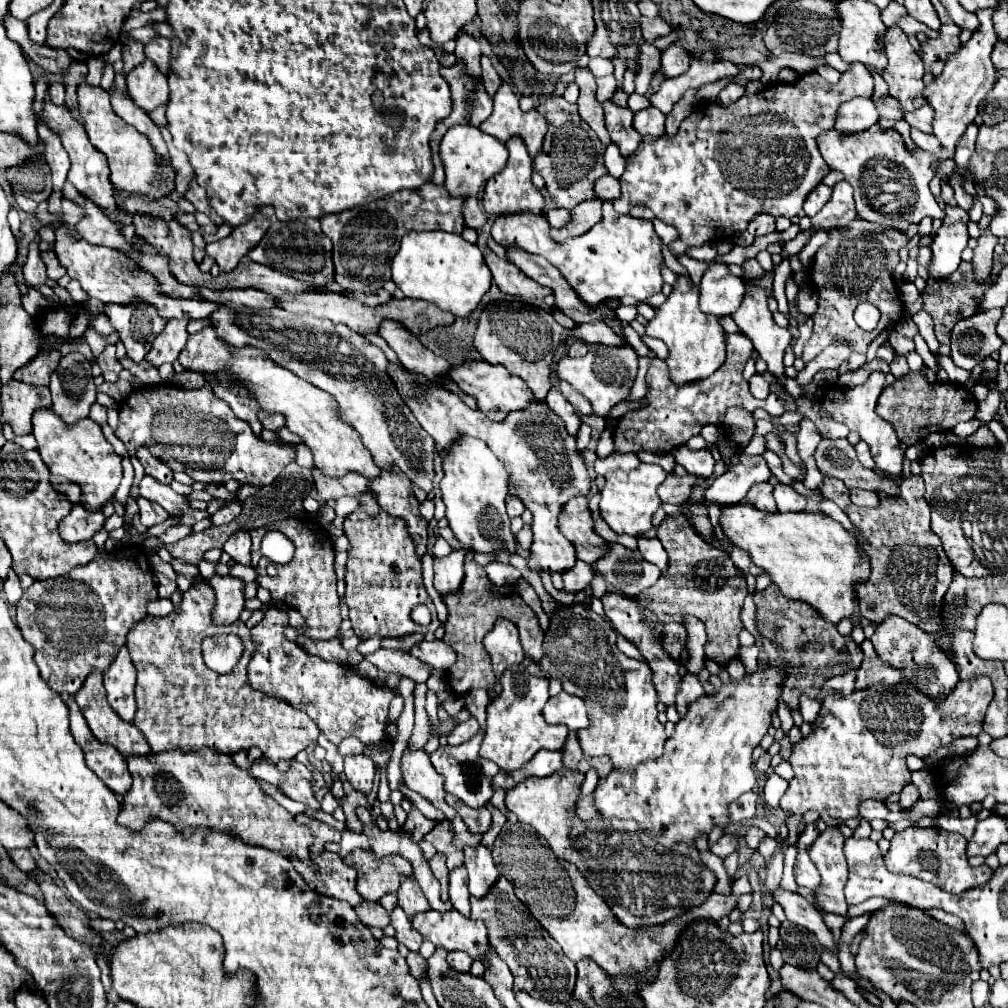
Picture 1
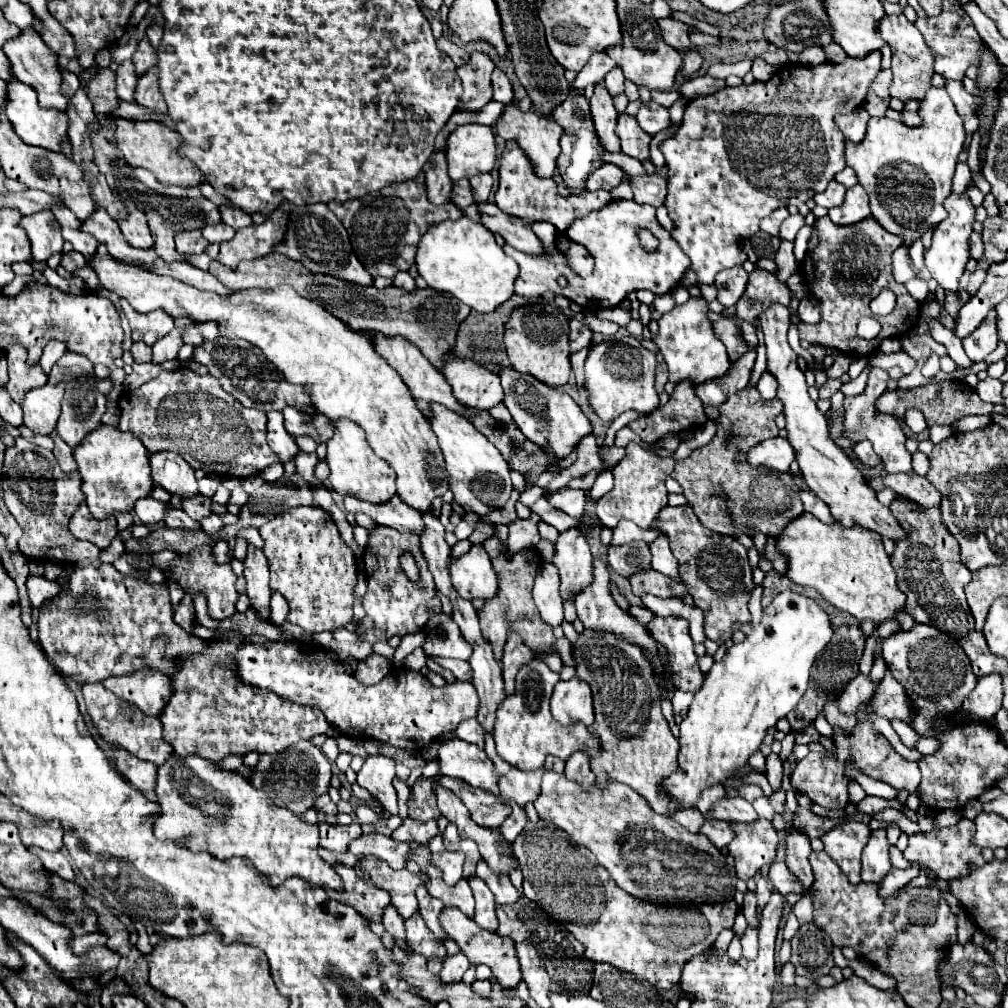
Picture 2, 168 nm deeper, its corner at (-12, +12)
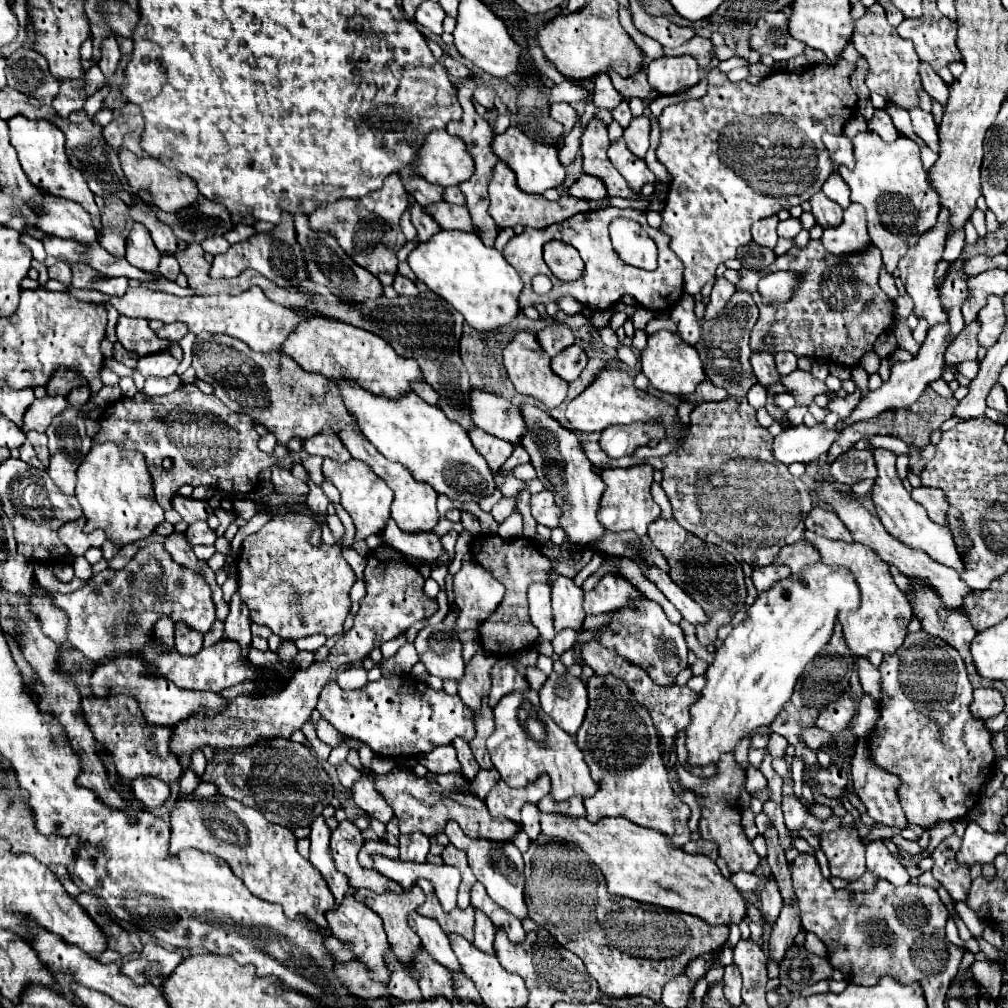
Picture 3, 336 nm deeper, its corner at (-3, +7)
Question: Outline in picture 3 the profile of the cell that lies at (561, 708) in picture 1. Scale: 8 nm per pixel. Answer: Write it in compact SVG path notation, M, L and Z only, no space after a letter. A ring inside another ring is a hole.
M551 673L547 677L547 683L539 691L539 699L543 711L563 731L567 731L569 735L577 733L589 707L587 685L581 679Z

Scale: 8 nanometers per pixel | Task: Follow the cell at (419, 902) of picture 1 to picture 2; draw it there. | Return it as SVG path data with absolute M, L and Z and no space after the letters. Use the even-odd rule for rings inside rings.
M424 884L418 886L418 890L416 890L416 898L418 898L418 912L422 914L426 926L432 930L432 934L434 934L438 940L442 940L442 938L446 936L446 932L440 928L438 914L440 914L440 910L444 908L444 904L442 904L438 898L430 896L430 892L426 890Z

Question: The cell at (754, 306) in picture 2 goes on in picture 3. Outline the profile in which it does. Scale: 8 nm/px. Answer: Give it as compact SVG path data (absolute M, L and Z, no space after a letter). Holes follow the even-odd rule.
M737 291L721 315L711 321L701 321L701 339L693 345L703 361L707 379L717 387L727 389L727 393L733 397L745 397L747 391L757 383L757 377L749 367L749 333L757 323L757 315L759 311L753 297L749 293Z

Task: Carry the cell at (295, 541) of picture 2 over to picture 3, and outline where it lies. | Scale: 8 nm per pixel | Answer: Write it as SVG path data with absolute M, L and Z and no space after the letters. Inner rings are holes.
M291 515L287 517L289 521L271 521L257 533L249 535L243 541L243 547L237 555L237 577L239 577L239 595L243 603L251 611L251 619L257 625L267 625L273 635L279 635L281 639L301 639L309 635L337 635L343 631L345 617L351 609L349 601L349 591L353 583L357 581L355 573L343 559L341 551L337 545L321 545L313 547L307 541L309 531L315 529L315 521L307 515Z

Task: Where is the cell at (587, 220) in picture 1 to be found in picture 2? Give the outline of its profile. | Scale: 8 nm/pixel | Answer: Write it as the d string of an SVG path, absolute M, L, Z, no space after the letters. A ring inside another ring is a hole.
M508 140L506 148L500 156L500 186L496 190L496 204L500 210L506 214L518 216L526 222L536 222L536 220L546 220L552 222L560 232L568 230L574 220L588 216L594 210L600 210L602 206L612 202L612 194L606 190L582 190L574 196L562 198L558 194L558 184L552 178L540 178L534 170L534 162L526 158L526 152L518 146L516 140Z

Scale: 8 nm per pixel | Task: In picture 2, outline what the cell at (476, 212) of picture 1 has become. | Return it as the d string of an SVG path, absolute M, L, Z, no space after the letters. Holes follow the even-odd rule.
M462 178L462 182L456 182L456 184L454 184L452 198L454 198L454 202L458 202L458 206L462 206L462 208L474 204L474 192L472 192L472 186L470 186L470 182L468 182L466 178Z

